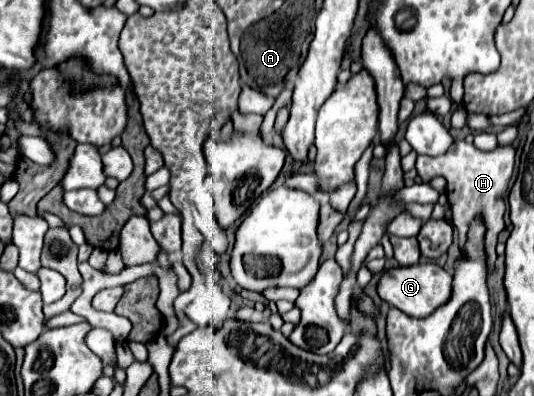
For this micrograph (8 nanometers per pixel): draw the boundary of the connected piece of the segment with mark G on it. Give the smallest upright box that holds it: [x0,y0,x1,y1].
[378,263,452,317]

